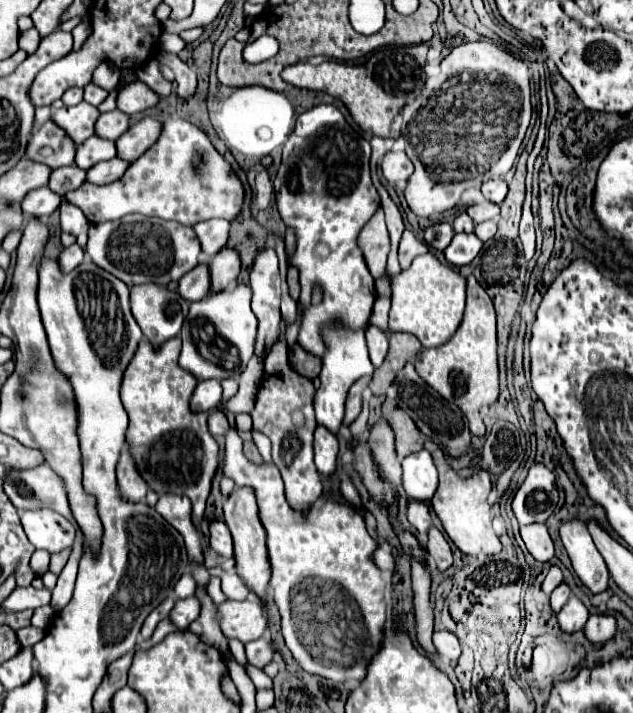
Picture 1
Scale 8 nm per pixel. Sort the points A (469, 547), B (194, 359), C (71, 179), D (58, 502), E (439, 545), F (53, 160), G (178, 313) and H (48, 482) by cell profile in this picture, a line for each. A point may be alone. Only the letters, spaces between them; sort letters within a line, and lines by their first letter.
A
B
C
D H
E
F
G

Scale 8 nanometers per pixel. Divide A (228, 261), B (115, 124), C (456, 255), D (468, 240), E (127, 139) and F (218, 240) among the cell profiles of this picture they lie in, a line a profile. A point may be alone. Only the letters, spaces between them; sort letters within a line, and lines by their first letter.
A
B
C D
E
F

